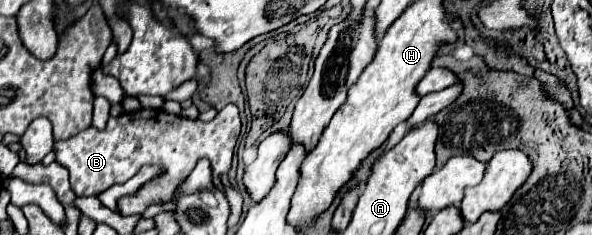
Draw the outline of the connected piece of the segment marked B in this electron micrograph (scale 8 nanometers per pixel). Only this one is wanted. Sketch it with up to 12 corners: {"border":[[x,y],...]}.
{"border":[[162,109],[110,117],[56,141],[78,197],[162,171],[122,215],[170,201],[206,157],[228,175],[240,111],[212,121]]}

